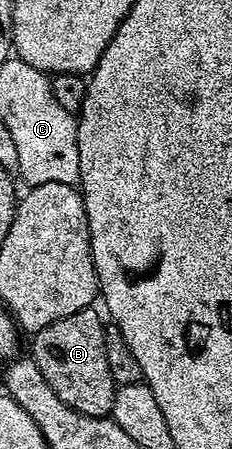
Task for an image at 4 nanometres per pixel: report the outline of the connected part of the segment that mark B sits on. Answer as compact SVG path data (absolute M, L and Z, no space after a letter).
M90 306L84 311L69 313L69 317L61 317L61 321L53 321L53 325L34 332L29 355L37 369L41 369L41 377L49 381L65 405L89 417L107 417L113 409L117 384L105 358L105 319L95 310Z

